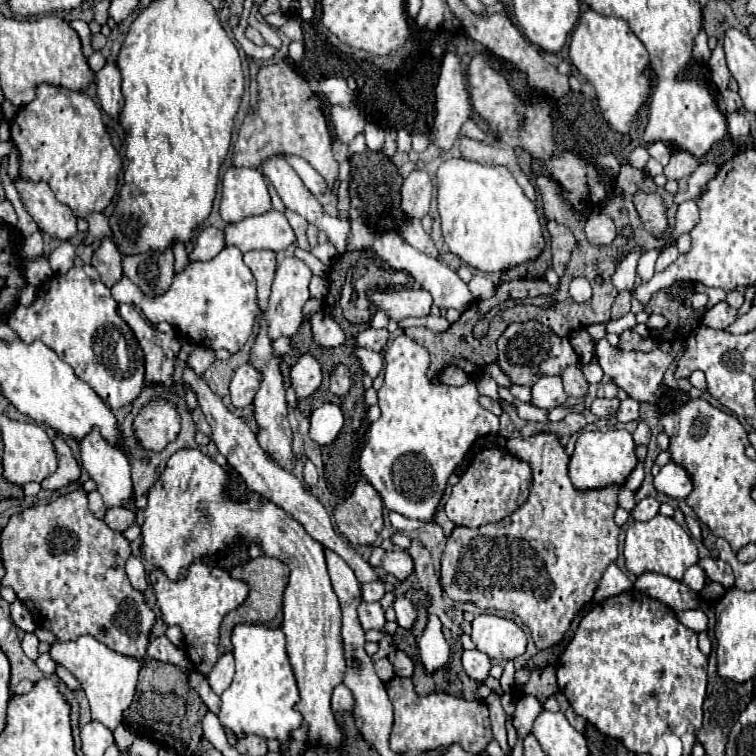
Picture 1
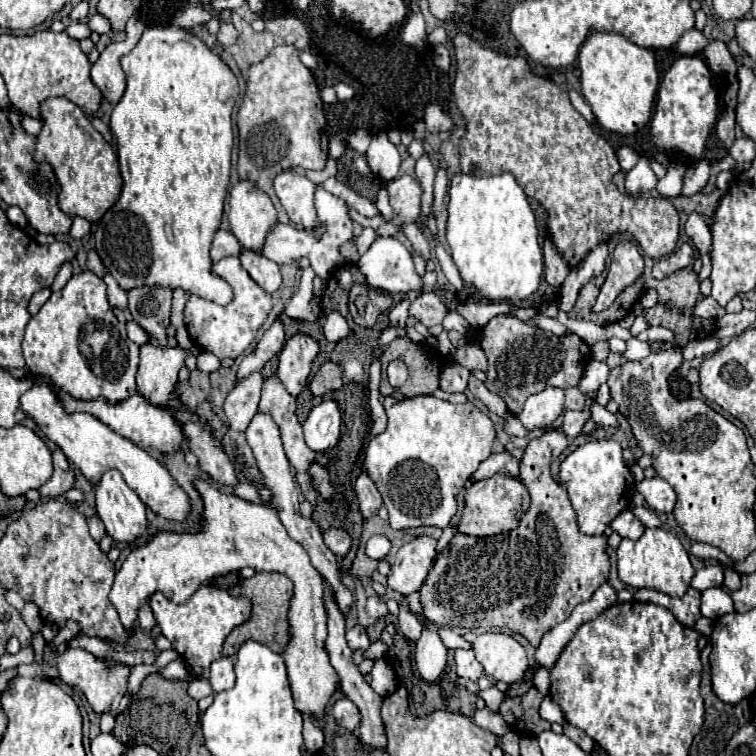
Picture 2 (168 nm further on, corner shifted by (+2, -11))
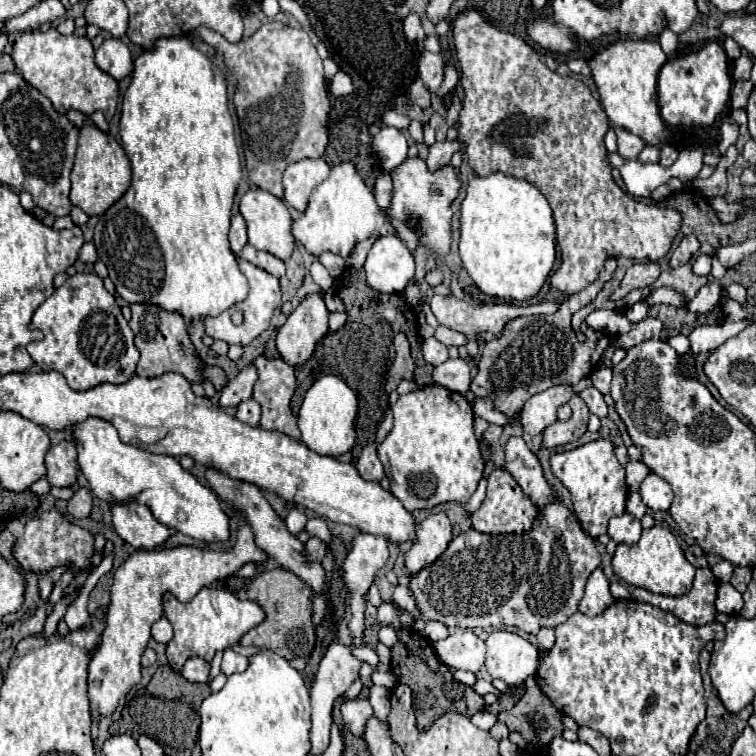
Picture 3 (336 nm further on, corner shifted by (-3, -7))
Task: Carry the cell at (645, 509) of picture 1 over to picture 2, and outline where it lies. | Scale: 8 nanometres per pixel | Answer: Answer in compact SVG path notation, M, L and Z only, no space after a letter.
M621 511L613 521L611 521L611 529L617 531L621 537L627 537L627 539L639 539L645 531L643 523L629 511Z

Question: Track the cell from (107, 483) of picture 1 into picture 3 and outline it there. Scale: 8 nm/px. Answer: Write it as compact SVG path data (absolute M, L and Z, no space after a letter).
M132 501L112 507L116 533L136 549L156 549L170 537L170 529L158 523L148 507Z

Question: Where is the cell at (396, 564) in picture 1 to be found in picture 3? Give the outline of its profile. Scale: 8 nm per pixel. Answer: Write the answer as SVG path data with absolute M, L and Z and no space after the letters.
M444 511L428 515L418 531L416 531L416 543L406 553L406 571L414 575L426 565L432 565L438 555L442 555L452 541L452 523Z

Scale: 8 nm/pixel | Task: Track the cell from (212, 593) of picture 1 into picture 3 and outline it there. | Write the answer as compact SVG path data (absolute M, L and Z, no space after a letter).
M202 587L188 603L178 601L170 593L164 593L162 603L164 615L174 627L174 637L166 647L168 663L174 671L182 671L184 663L190 657L202 657L206 661L212 661L216 651L224 651L226 647L236 645L244 633L248 633L252 627L260 625L266 619L266 613L258 603L240 601L234 593L216 587Z

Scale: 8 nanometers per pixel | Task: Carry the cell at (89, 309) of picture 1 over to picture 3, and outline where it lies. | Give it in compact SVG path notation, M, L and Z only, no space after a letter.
M76 273L74 277L68 277L68 281L36 309L32 325L36 329L42 329L44 339L32 341L28 345L30 357L42 371L62 373L74 391L86 391L100 383L126 383L136 371L136 347L132 343L132 329L122 317L114 295L104 289L102 279L94 273Z

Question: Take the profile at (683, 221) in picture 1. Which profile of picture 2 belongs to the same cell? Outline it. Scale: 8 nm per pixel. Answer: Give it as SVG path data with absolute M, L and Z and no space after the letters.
M691 213L687 217L685 233L693 241L693 245L699 249L699 253L709 255L709 251L711 251L711 233L707 231L707 221L701 213Z

